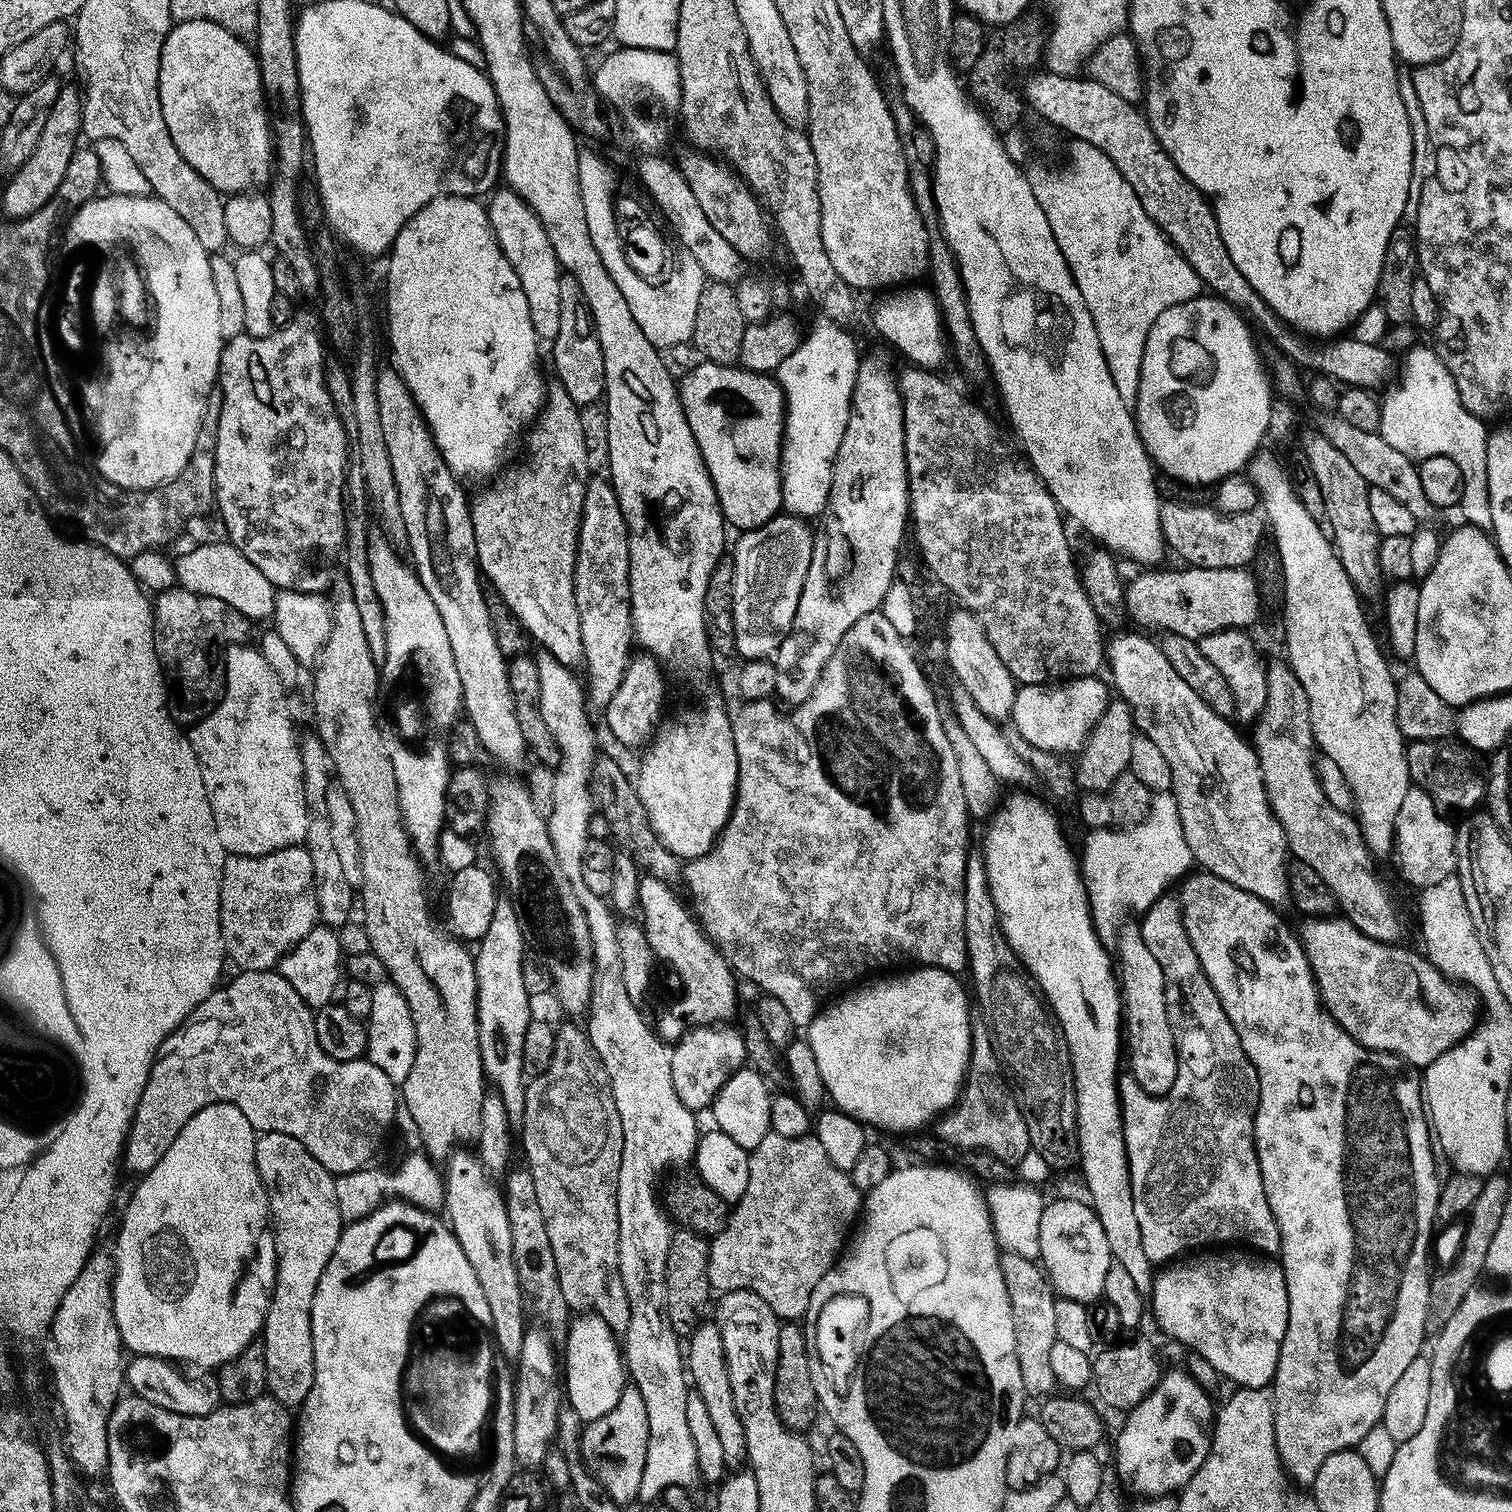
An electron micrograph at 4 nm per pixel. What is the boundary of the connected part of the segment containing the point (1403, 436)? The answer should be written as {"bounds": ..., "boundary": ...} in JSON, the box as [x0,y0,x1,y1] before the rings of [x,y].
{"bounds":[1380,346,1491,529],"boundary":[[[1413,346],[1403,353],[1402,359],[1404,359],[1404,365],[1400,368],[1400,385],[1390,389],[1380,400],[1380,436],[1386,438],[1386,442],[1390,442],[1394,450],[1400,450],[1411,460],[1419,462],[1431,456],[1445,456],[1455,462],[1458,470],[1462,470],[1464,479],[1464,493],[1458,505],[1459,511],[1464,511],[1463,519],[1473,524],[1475,528],[1491,529],[1488,467],[1486,466],[1489,433],[1484,432],[1485,421],[1479,416],[1470,414],[1470,410],[1462,406],[1456,379],[1452,377],[1452,371],[1445,366],[1439,351]]]}

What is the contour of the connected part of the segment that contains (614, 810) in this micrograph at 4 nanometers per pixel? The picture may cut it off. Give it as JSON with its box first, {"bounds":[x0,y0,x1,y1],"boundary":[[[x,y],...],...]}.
{"bounds":[591,755,682,886],"boundary":[[[601,755],[592,766],[591,785],[595,807],[610,822],[611,839],[617,845],[620,843],[619,847],[632,855],[636,859],[637,865],[647,875],[658,878],[663,884],[669,886],[676,886],[676,883],[679,885],[682,880],[682,861],[658,838],[648,817],[646,806],[642,806],[642,798],[636,793],[633,777],[628,777],[620,769],[618,761]]]}

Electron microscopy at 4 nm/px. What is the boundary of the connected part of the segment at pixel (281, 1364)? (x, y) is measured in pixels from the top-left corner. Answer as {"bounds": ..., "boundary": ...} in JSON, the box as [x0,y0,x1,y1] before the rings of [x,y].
{"bounds":[253,1132,346,1410],"boundary":[[[277,1132],[259,1133],[256,1138],[256,1149],[253,1151],[253,1158],[256,1160],[257,1172],[263,1184],[268,1180],[276,1180],[276,1176],[280,1176],[280,1206],[269,1206],[271,1212],[270,1224],[274,1230],[276,1227],[276,1285],[271,1285],[270,1288],[268,1313],[264,1319],[262,1329],[262,1343],[264,1345],[264,1361],[266,1362],[267,1395],[272,1396],[278,1402],[282,1402],[285,1408],[292,1410],[303,1405],[304,1400],[310,1394],[310,1386],[314,1386],[314,1342],[312,1341],[314,1290],[318,1290],[318,1278],[322,1278],[322,1270],[326,1270],[326,1262],[330,1262],[330,1254],[334,1254],[334,1246],[338,1246],[338,1238],[340,1233],[344,1231],[346,1222],[340,1216],[338,1198],[334,1194],[336,1177],[326,1170],[326,1166],[322,1166],[322,1162],[318,1162],[318,1158],[314,1158],[314,1154],[310,1154],[310,1150],[306,1150],[306,1146],[302,1146],[302,1142],[298,1142],[298,1138],[290,1138],[290,1134],[278,1134]]]}

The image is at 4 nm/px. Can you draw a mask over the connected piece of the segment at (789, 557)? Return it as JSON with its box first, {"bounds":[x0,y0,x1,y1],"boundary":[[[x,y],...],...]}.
{"bounds":[730,514,814,661],"boundary":[[[778,514],[762,526],[739,533],[740,541],[736,544],[736,553],[731,557],[734,562],[734,578],[730,624],[732,636],[736,639],[736,652],[741,656],[741,661],[775,657],[786,634],[792,629],[794,610],[798,610],[798,598],[806,582],[806,570],[810,570],[812,557],[814,528],[808,524],[811,523],[799,516]]]}

